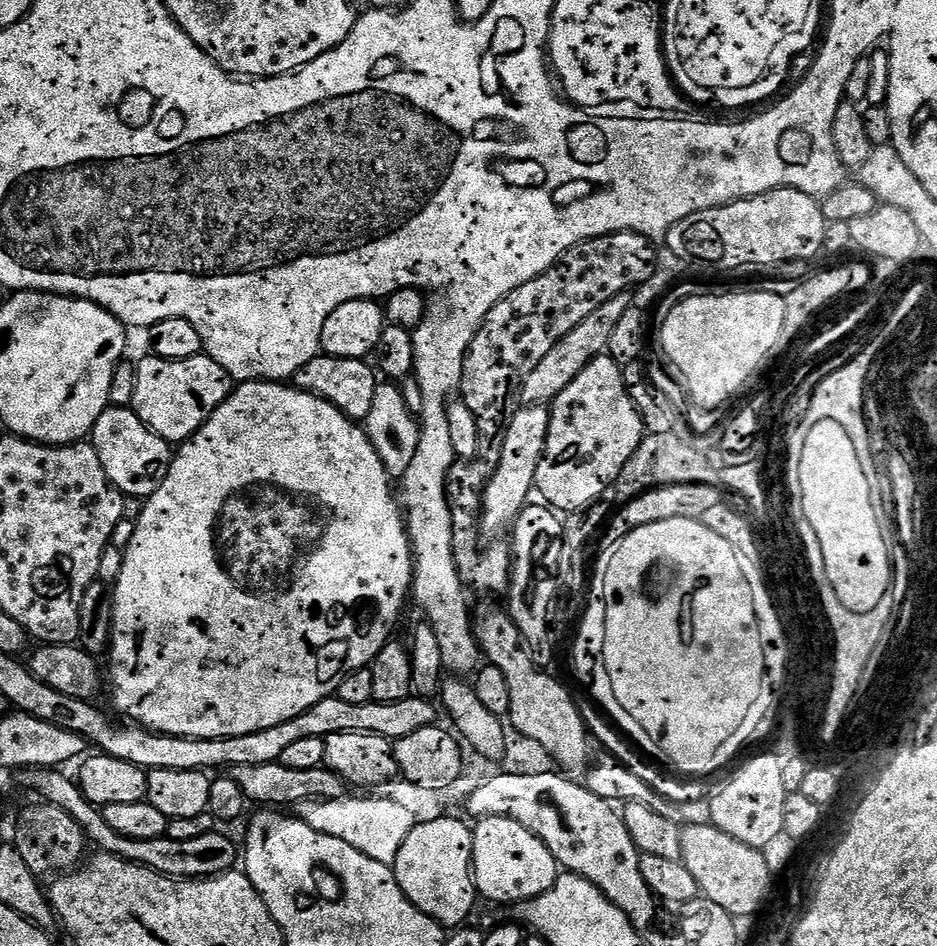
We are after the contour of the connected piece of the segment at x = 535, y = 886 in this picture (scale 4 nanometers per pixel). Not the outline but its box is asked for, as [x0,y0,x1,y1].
[472,816,558,906]

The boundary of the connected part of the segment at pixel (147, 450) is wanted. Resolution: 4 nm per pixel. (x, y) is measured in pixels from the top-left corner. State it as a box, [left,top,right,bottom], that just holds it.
[90,406,173,498]

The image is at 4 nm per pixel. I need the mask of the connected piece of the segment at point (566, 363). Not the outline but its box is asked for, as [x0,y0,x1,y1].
[520,291,634,405]

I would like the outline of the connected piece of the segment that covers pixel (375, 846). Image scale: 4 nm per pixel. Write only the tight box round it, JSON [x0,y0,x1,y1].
[294,800,418,866]

